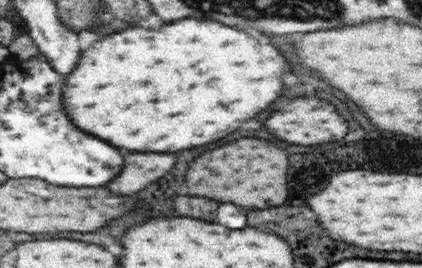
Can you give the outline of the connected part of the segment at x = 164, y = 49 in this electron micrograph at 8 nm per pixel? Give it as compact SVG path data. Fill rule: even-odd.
M187 19L187 21L177 21L171 25L161 27L159 31L147 31L141 27L131 27L125 29L121 33L103 37L101 41L97 41L91 49L85 49L75 65L75 69L65 77L65 83L61 87L61 105L65 115L69 117L69 121L81 129L83 133L89 133L101 141L107 141L109 145L113 145L115 149L123 149L123 151L135 151L135 153L173 153L173 151L181 151L181 149L191 149L197 145L205 145L209 141L221 139L225 135L229 135L231 131L235 131L239 127L241 121L247 121L251 117L255 117L263 107L267 107L281 91L281 79L279 73L285 71L285 61L283 57L269 45L269 47L259 47L255 45L255 41L237 29L227 29L221 23L211 23L211 21L197 21L197 19Z

